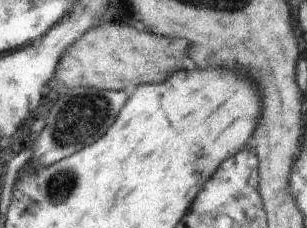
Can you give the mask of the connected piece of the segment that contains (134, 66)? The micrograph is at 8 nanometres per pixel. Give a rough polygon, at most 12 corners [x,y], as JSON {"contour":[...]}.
{"contour":[[119,22],[85,30],[55,80],[131,94],[181,66],[188,40]]}

